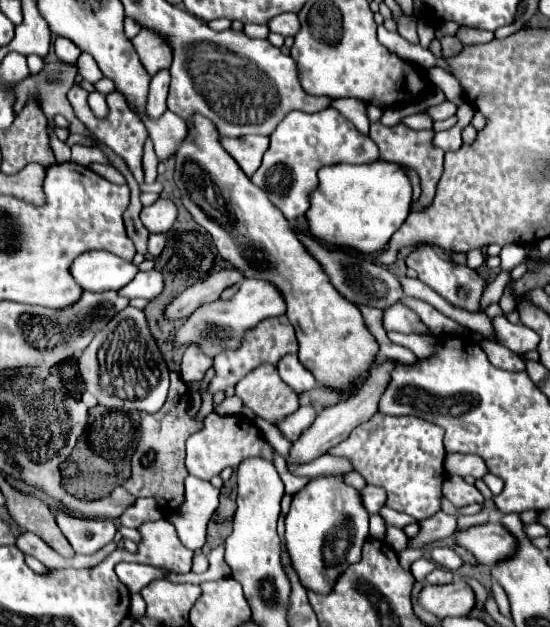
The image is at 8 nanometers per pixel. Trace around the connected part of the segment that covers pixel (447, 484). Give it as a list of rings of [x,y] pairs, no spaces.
[[[448,477],[442,485],[442,495],[454,503],[456,509],[472,503],[484,503],[484,497],[474,485],[468,485],[462,477]]]

